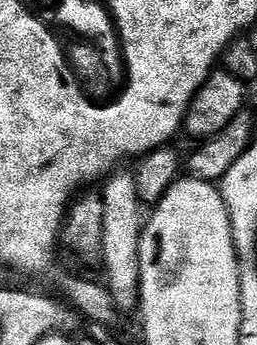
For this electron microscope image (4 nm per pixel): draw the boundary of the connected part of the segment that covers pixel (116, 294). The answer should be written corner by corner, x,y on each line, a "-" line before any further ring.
130,170
122,171
112,174
101,188
105,209
105,233
101,237
101,260
103,259
103,271
107,274
107,280
105,280
107,292
113,297
115,308
120,313
127,313
127,311
134,312
139,306
141,237
145,222
145,204
137,193
137,181
134,174

